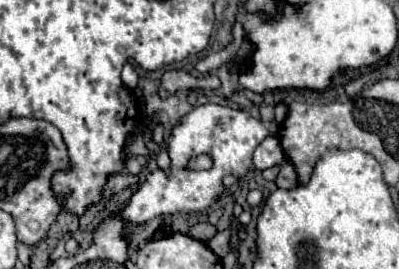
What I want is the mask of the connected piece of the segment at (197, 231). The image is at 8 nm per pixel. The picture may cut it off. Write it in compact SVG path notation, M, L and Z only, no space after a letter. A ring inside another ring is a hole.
M198 223L198 225L194 225L194 227L190 229L190 235L192 235L194 239L198 239L198 241L204 241L204 243L208 243L216 233L218 233L216 227L210 225L210 223Z

